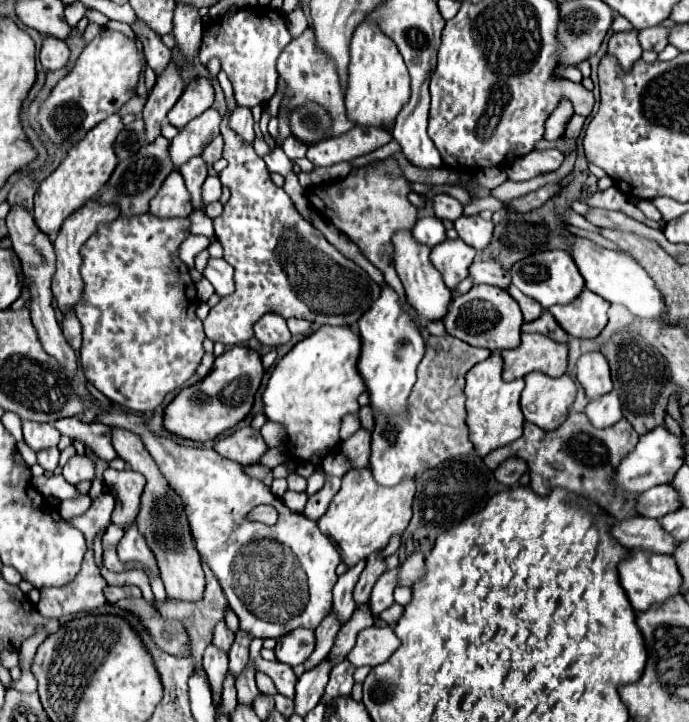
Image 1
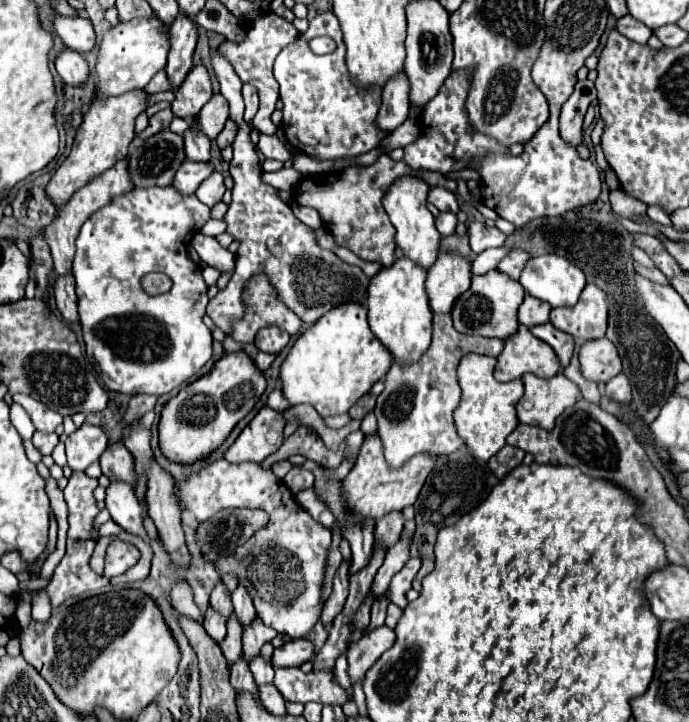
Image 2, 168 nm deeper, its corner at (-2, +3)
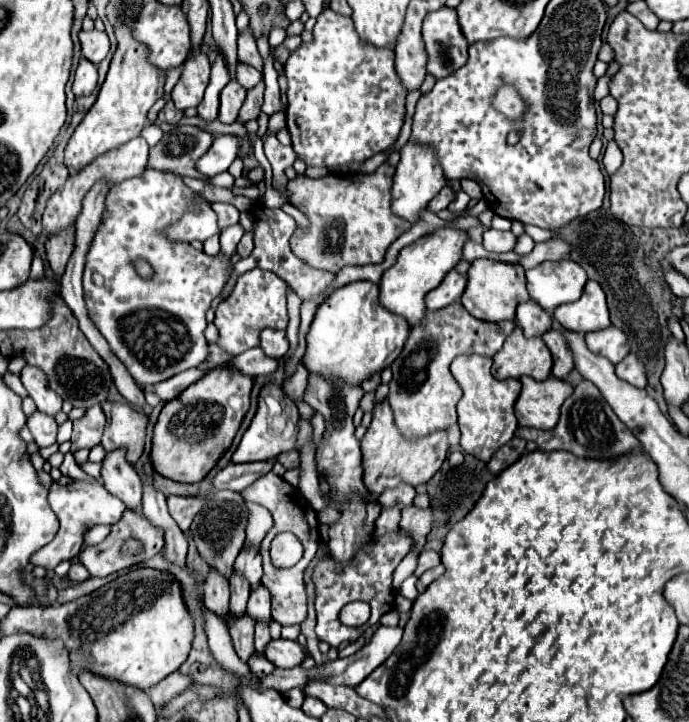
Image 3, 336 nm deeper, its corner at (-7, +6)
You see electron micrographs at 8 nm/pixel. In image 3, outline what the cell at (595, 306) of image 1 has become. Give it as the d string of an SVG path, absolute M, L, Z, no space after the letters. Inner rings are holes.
M589 281L585 285L585 291L579 301L559 305L553 317L561 327L569 331L577 331L577 333L589 333L589 331L605 329L611 325L605 293L601 285L595 281Z

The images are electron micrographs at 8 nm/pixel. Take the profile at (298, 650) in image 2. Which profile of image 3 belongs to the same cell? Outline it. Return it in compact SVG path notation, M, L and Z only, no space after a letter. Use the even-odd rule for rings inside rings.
M271 639L265 647L265 657L281 669L291 669L301 665L305 659L303 647L299 647L297 641L287 641L287 639Z

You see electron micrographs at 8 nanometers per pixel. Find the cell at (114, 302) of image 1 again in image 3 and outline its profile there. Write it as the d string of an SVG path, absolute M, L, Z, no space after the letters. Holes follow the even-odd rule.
M147 167L141 175L111 187L107 195L107 209L87 253L83 291L89 317L103 333L115 355L127 365L131 377L143 385L155 385L185 369L199 367L207 359L209 345L203 335L207 327L205 311L223 291L233 271L229 257L221 253L207 255L205 251L193 249L189 243L171 243L163 235L163 229L183 215L183 205L193 201L203 201L203 197L195 195L195 191L191 191L179 175ZM135 259L149 261L153 267L153 277L141 279L133 267Z

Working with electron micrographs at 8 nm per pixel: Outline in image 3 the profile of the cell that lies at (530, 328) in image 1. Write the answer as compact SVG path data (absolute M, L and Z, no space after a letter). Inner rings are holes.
M555 327L555 329L547 331L547 335L543 335L541 339L545 341L545 345L549 347L549 351L553 355L551 375L557 377L557 379L565 379L573 371L573 359L571 359L571 351L569 351L561 331Z

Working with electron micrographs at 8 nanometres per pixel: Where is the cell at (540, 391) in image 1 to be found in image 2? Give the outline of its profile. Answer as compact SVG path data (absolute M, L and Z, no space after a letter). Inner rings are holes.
M562 372L552 378L524 374L522 382L526 392L516 406L518 418L524 424L532 424L544 430L552 430L556 418L582 398L580 388Z

